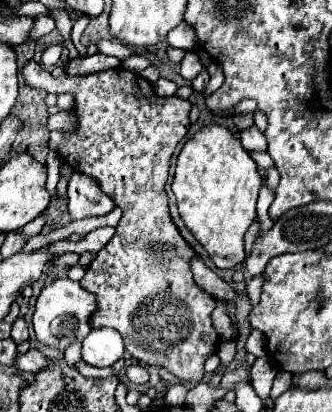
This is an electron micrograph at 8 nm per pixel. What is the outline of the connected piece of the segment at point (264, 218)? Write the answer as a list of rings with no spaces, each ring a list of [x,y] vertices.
[[[262,184],[262,188],[260,188],[260,196],[258,196],[260,230],[266,230],[266,228],[268,228],[268,222],[272,222],[270,216],[268,216],[268,208],[270,208],[270,204],[272,204],[272,200],[274,200],[274,192],[268,188],[268,184]]]

